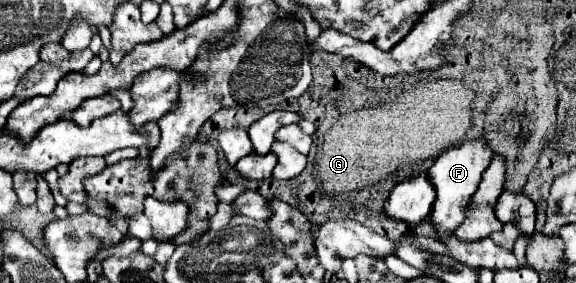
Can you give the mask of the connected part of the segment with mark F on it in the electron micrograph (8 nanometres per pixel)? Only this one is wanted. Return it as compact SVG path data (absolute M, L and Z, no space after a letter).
M465 142L457 148L451 148L449 152L443 152L431 166L429 182L433 184L437 198L433 202L429 222L433 224L437 238L441 242L445 242L457 230L457 226L465 220L465 212L471 202L471 196L475 194L481 182L481 174L489 166L489 162L491 162L491 154L489 150L485 150L485 146L481 146L481 142Z

